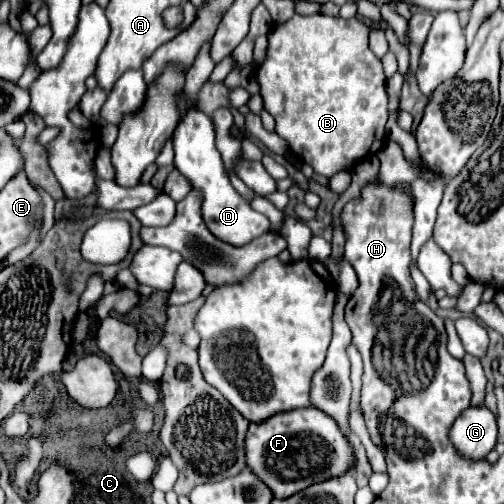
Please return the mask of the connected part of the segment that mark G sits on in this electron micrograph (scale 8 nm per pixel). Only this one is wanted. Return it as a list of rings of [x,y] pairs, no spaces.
[[[482,404],[466,408],[450,430],[450,440],[468,458],[484,458],[496,444],[496,416]]]

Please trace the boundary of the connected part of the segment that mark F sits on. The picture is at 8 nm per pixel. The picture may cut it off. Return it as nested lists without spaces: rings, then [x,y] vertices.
[[[300,408],[272,416],[266,424],[252,426],[246,436],[248,466],[256,472],[276,498],[288,498],[312,484],[338,478],[356,468],[354,446],[338,424],[318,408]]]

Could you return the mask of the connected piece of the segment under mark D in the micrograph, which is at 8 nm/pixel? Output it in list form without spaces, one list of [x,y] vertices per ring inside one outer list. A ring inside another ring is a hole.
[[[190,108],[174,132],[174,166],[184,178],[190,180],[192,188],[202,192],[202,218],[206,228],[222,242],[242,246],[270,230],[270,220],[250,208],[234,186],[224,168],[224,160],[214,146],[214,126],[212,120],[198,108]]]

